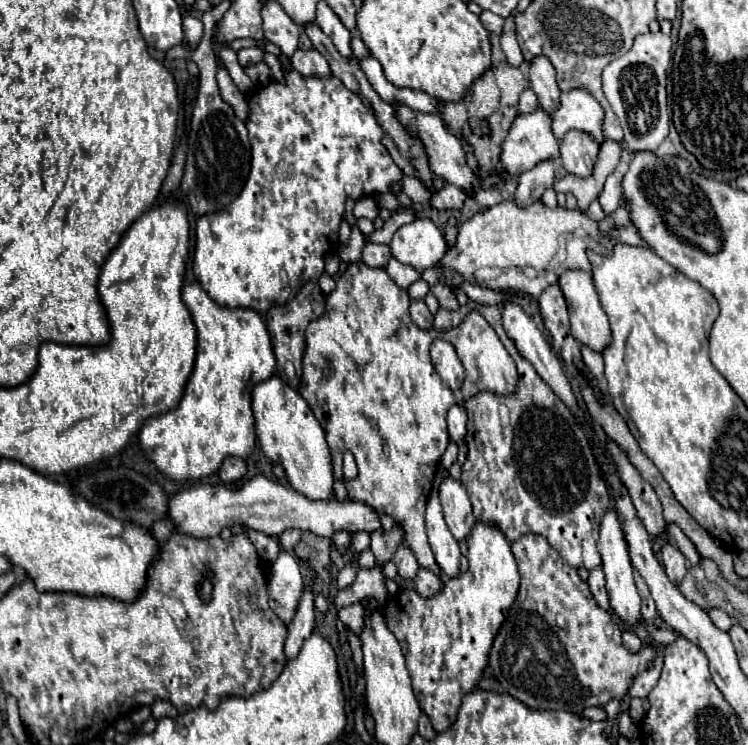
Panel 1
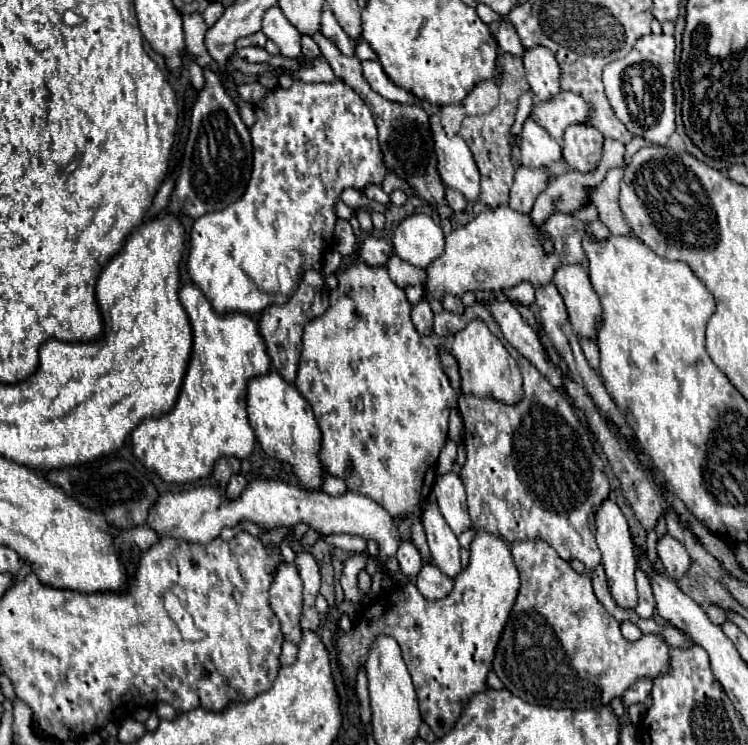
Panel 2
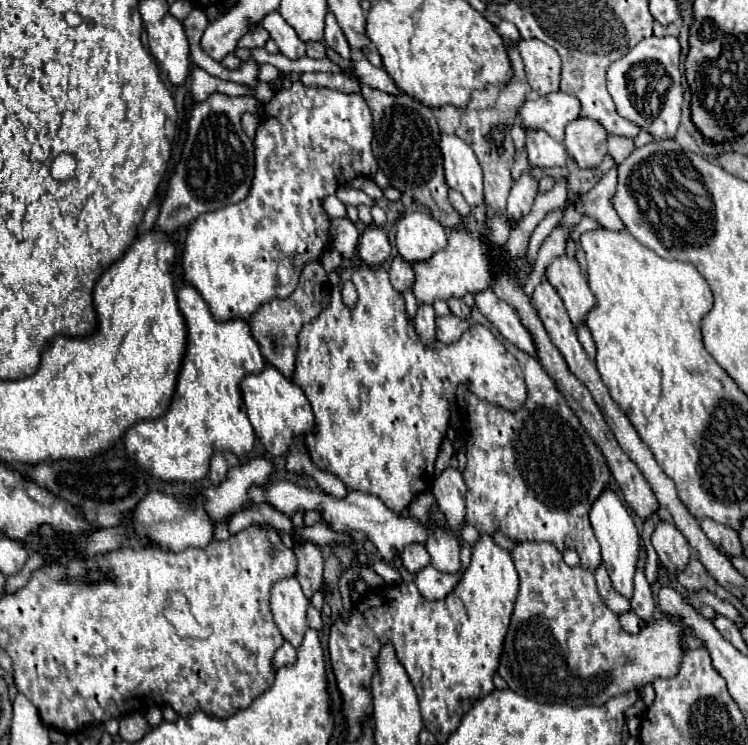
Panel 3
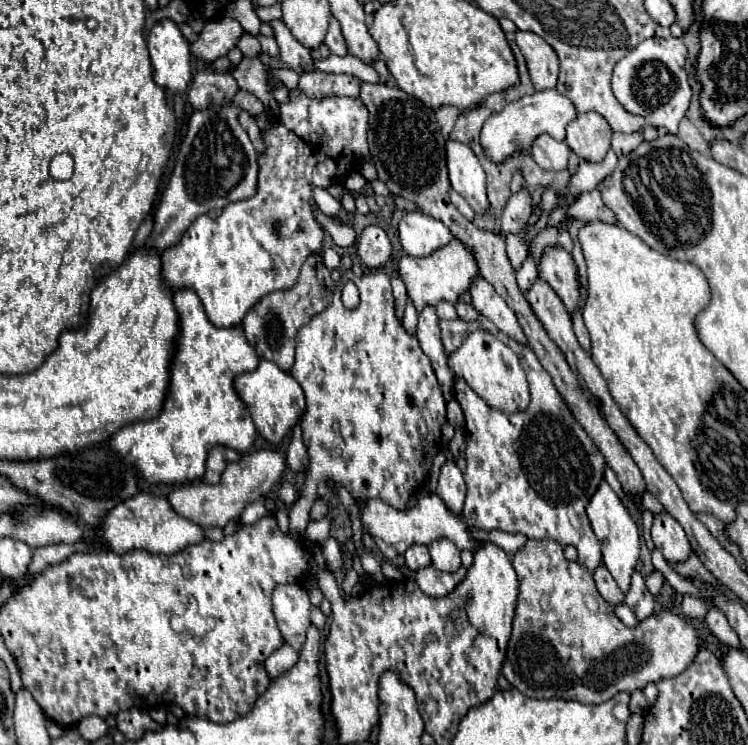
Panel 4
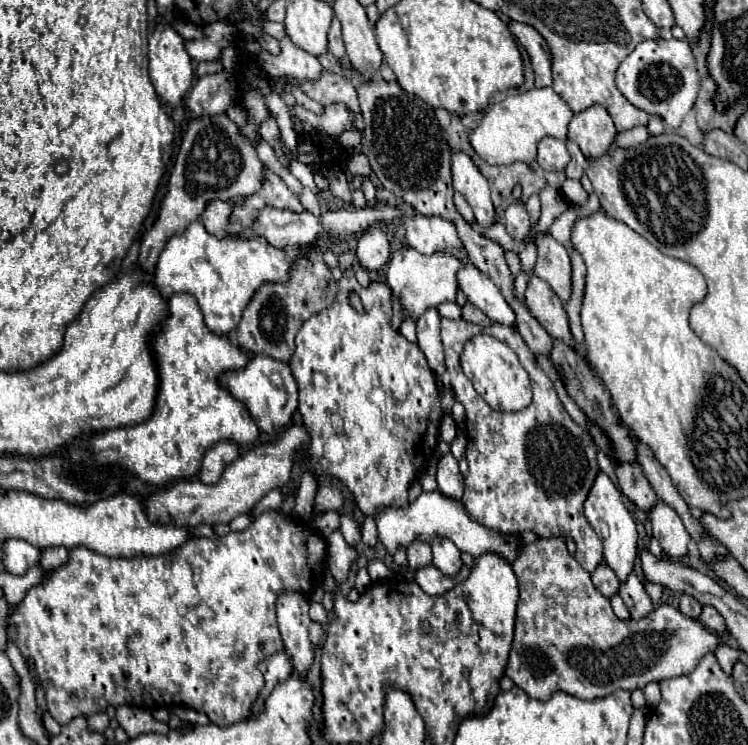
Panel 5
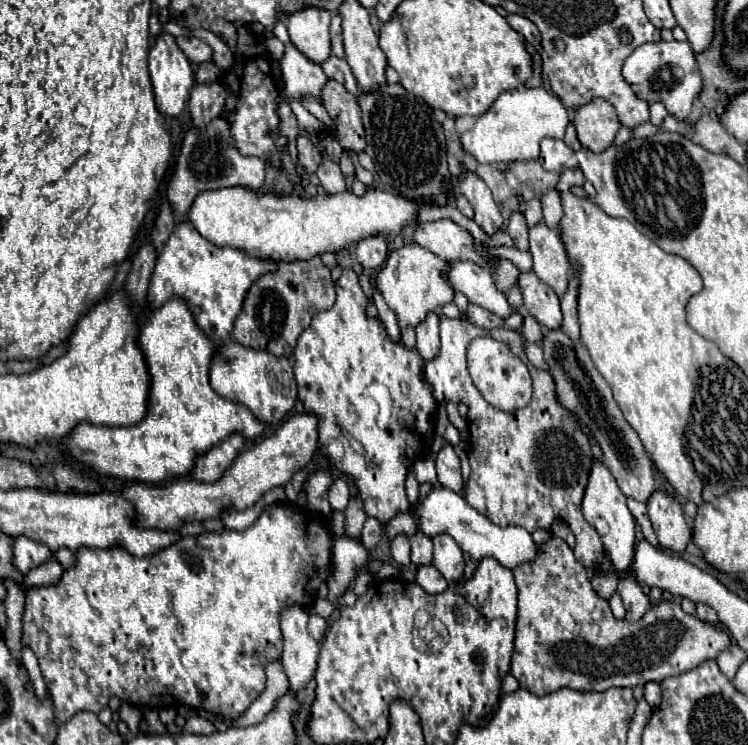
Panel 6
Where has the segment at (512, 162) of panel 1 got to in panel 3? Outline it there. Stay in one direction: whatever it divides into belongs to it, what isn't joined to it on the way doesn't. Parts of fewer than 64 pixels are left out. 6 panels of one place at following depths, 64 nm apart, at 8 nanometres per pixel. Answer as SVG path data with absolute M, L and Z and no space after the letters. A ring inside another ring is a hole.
M528 130L526 150L528 162L538 168L562 167L568 160L564 144L550 138L544 130Z

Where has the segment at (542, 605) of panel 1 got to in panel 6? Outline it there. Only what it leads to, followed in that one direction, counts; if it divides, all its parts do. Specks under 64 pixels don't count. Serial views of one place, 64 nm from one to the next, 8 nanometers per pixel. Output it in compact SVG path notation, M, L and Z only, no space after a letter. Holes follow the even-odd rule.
M552 538L542 544L540 554L534 562L516 566L514 580L518 586L518 620L510 674L520 682L522 688L544 696L556 688L580 688L580 690L608 690L612 686L634 688L646 682L662 682L670 676L680 676L702 662L716 658L722 650L730 648L732 640L716 624L706 624L692 614L686 614L680 604L662 600L654 604L638 622L616 620L608 612L608 602L600 600L590 586L588 570L574 558L572 548L562 538Z

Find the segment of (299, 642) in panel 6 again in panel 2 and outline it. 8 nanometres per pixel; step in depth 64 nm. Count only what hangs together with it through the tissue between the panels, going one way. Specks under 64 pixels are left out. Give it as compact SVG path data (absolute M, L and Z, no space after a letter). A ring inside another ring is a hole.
M284 540L280 544L280 550L282 550L284 564L276 572L274 582L270 586L270 608L276 614L286 640L298 644L302 638L302 628L300 628L302 580L294 566L294 550L290 542Z

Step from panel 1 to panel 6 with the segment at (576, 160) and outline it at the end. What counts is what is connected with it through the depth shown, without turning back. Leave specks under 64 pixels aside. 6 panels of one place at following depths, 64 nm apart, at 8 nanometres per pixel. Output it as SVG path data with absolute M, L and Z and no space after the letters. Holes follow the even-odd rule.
M594 98L580 106L574 114L574 124L580 144L592 152L604 152L620 130L620 120L614 106L604 98Z

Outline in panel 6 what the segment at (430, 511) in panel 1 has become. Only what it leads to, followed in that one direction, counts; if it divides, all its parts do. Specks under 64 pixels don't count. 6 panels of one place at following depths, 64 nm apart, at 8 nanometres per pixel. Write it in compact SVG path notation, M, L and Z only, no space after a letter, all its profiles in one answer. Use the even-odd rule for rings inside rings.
M450 534L434 536L434 566L450 584L462 580L466 562L462 556L462 548Z

